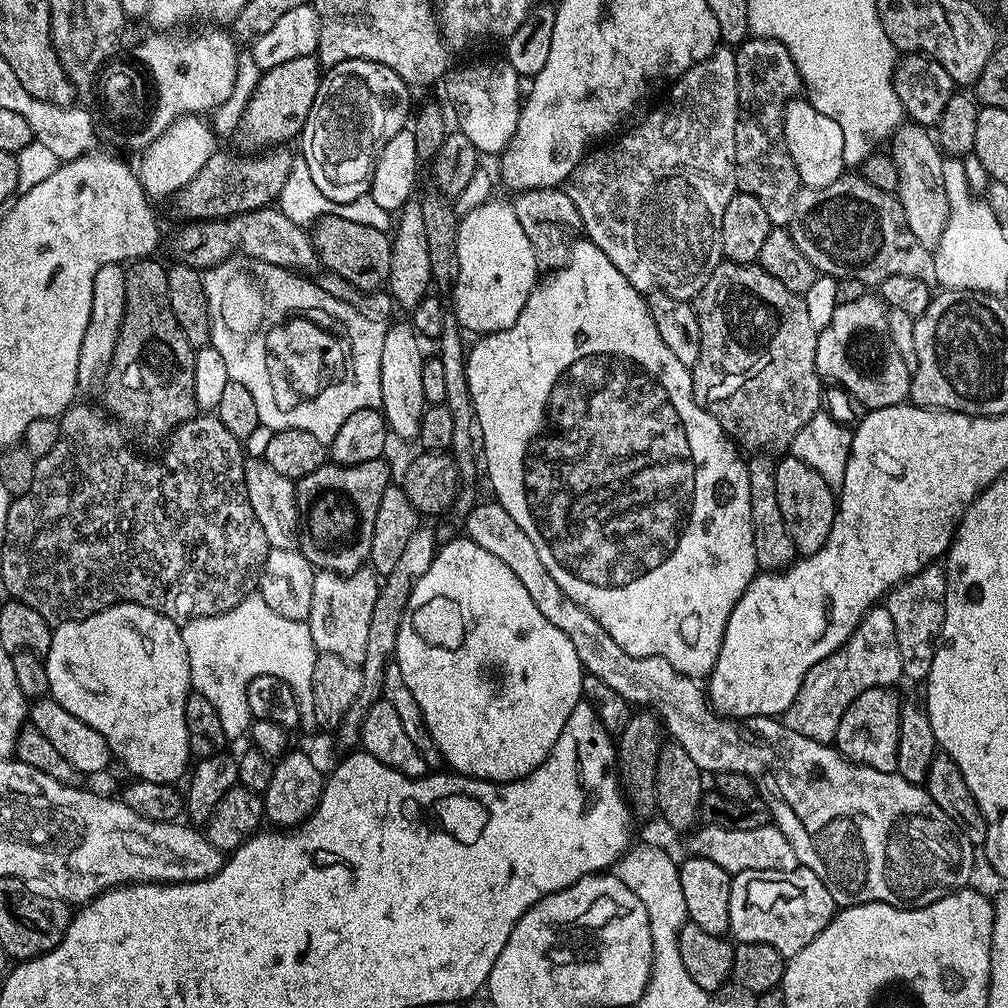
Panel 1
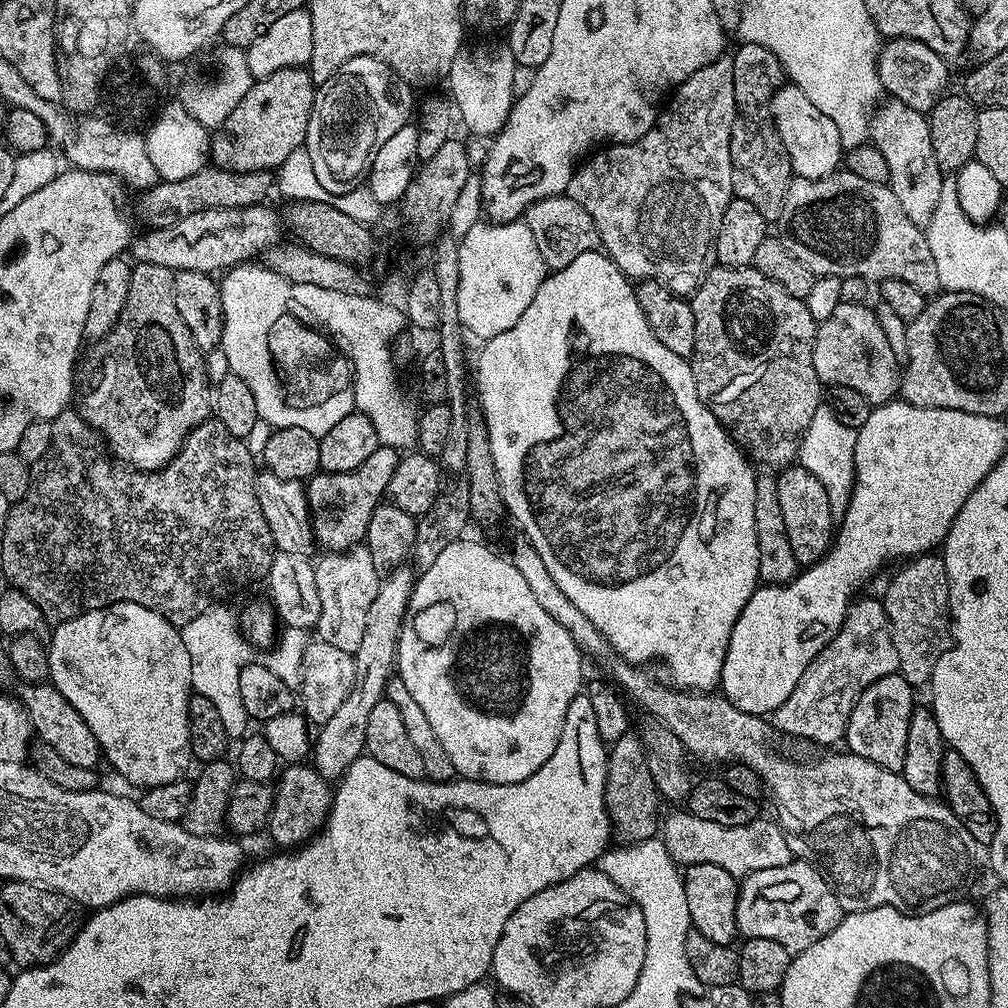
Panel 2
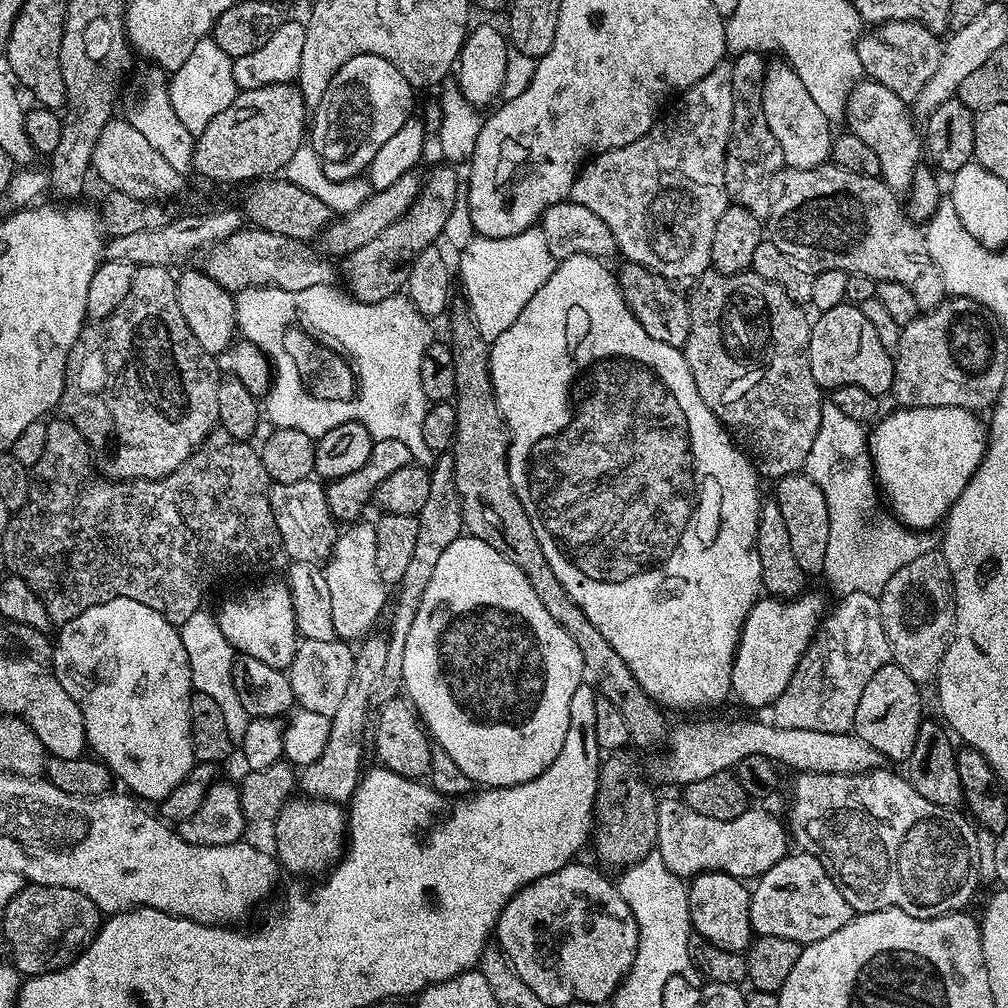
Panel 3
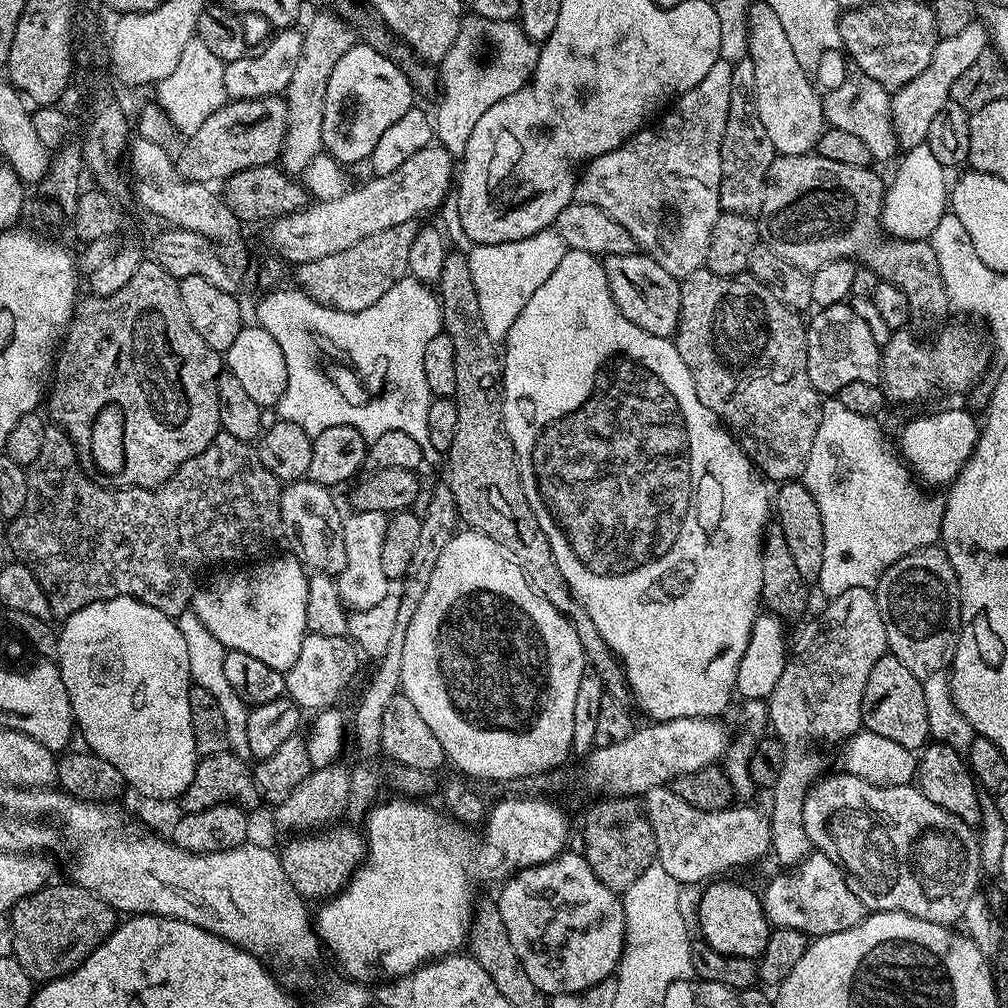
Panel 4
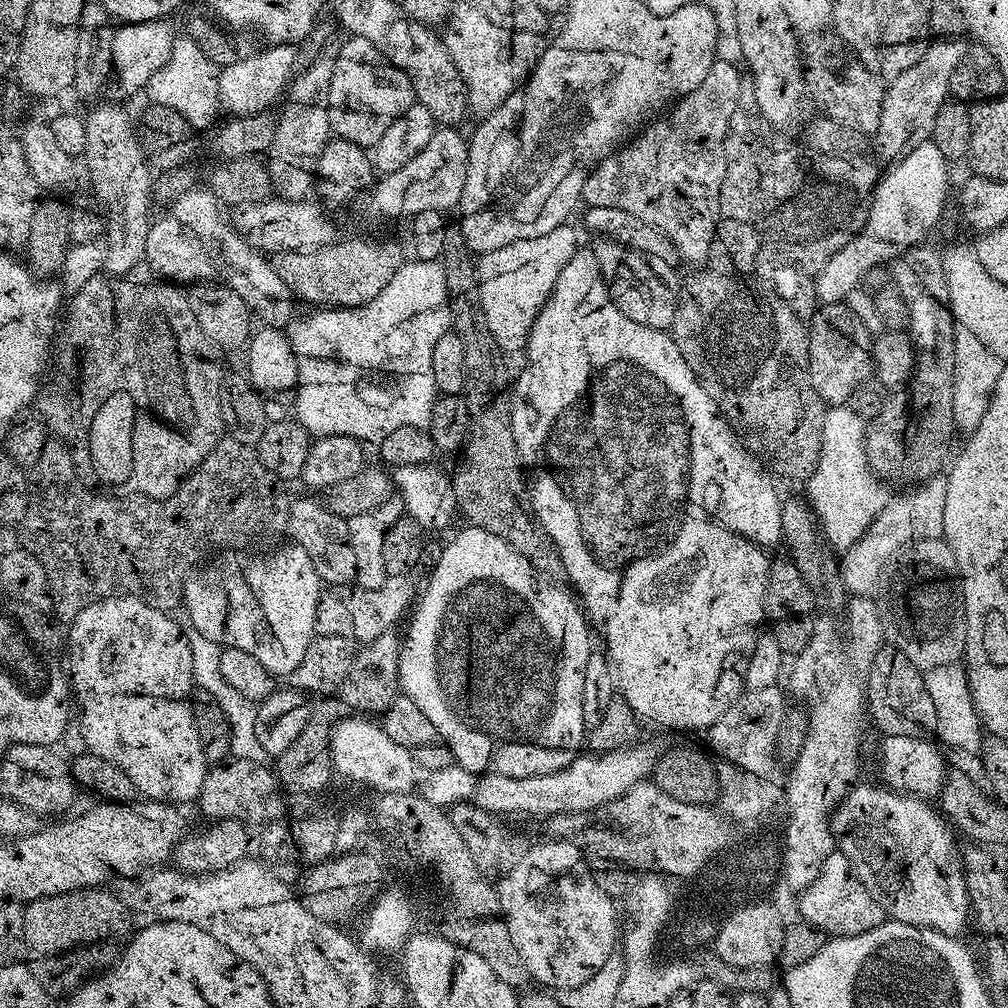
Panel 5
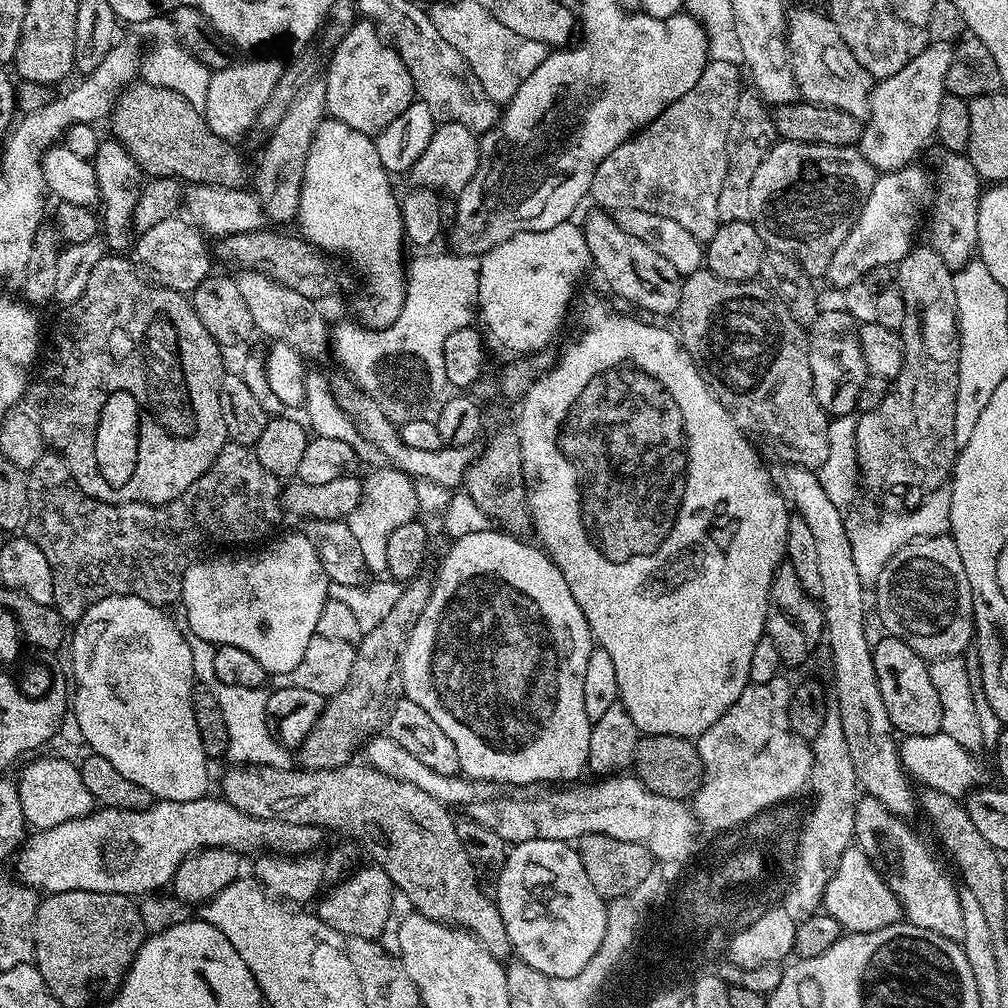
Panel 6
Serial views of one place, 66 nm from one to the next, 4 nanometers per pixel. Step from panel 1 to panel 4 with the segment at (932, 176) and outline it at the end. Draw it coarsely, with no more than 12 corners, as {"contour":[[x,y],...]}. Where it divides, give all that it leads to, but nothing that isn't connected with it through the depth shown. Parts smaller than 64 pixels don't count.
{"contour":[[845,53],[814,80],[825,121],[862,138],[873,161],[895,161],[892,97],[874,78],[848,76]]}

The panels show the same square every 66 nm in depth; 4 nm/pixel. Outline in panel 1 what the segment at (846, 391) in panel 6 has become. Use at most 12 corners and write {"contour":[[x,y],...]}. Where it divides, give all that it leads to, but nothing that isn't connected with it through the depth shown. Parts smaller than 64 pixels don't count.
{"contour":[[876,294],[837,304],[816,369],[868,410],[912,391]]}

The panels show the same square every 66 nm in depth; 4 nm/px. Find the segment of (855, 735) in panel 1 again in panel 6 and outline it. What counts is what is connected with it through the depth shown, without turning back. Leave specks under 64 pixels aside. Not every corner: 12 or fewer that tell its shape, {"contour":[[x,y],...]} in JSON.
{"contour":[[902,638],[875,641],[872,661],[893,729],[939,732],[929,661]]}

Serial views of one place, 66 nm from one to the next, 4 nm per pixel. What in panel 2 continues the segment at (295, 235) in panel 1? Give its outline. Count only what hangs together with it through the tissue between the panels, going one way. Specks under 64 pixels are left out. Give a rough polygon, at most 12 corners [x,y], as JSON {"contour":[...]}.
{"contour":[[264,204],[149,228],[142,264],[220,274],[281,243]]}

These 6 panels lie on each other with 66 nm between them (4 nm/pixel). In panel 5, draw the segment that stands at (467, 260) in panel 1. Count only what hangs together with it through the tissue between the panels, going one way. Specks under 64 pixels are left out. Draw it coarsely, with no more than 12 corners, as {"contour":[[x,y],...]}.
{"contour":[[571,226],[478,260],[482,313],[501,349],[525,343]]}

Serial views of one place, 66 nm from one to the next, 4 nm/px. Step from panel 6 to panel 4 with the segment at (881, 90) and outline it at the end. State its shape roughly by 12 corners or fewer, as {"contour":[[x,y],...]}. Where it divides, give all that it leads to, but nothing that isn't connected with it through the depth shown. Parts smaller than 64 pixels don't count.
{"contour":[[974,22],[937,39],[930,66],[891,93],[896,143],[927,141],[950,86],[989,51]]}

